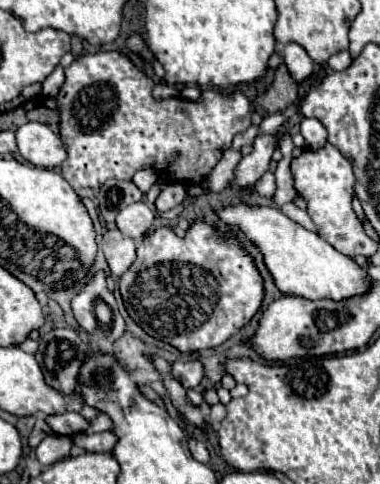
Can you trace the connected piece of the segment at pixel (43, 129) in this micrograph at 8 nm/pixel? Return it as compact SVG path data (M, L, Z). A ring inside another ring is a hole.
M26 123L16 131L18 153L36 167L54 169L66 159L60 135L42 123Z

